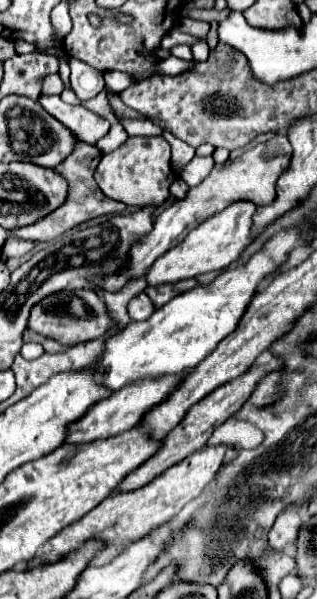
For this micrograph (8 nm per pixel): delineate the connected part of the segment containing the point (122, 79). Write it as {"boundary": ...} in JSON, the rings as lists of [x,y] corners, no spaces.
{"boundary":[[[108,71],[104,74],[104,80],[106,80],[106,86],[110,88],[110,90],[114,90],[114,92],[122,92],[122,90],[126,90],[128,88],[128,84],[132,84],[132,82],[136,82],[136,78],[132,76],[132,74],[126,74],[126,72],[120,71]]]}

